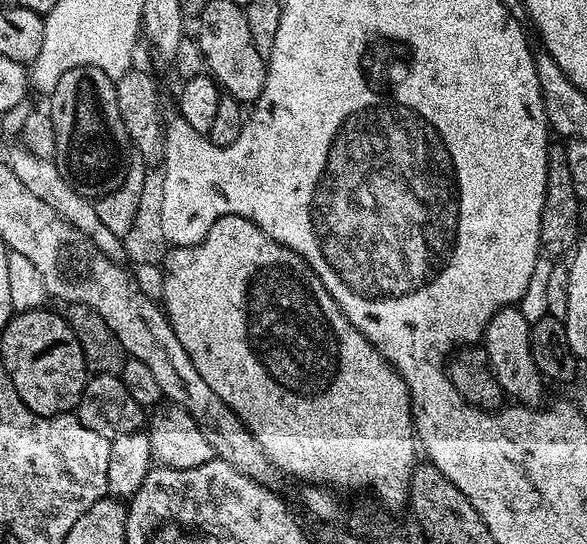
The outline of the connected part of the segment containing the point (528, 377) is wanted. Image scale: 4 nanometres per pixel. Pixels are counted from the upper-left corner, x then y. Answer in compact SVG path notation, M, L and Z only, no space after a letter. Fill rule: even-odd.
M519 307L499 308L490 318L482 337L484 353L488 355L488 366L504 392L505 397L513 396L524 404L536 404L544 396L545 377L540 375L530 350L530 324L520 313Z

